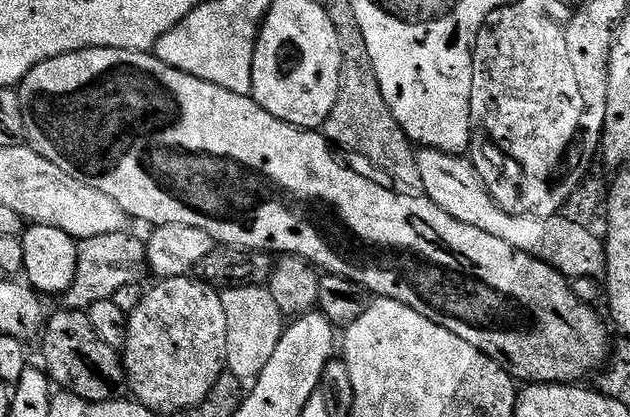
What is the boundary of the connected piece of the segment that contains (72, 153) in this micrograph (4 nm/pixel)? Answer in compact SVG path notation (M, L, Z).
M96 47L95 49L81 49L75 53L68 55L60 55L56 59L48 59L44 63L40 63L36 67L32 67L32 71L28 71L28 75L24 75L24 79L19 81L16 86L16 92L20 99L20 107L23 113L26 114L27 122L31 126L34 125L50 140L50 145L54 149L41 150L42 157L48 159L48 163L56 163L56 167L60 167L60 171L64 171L64 175L72 175L72 179L80 179L80 183L84 183L88 187L96 187L96 191L104 191L104 195L108 195L108 199L116 199L116 203L120 203L120 207L126 212L127 218L138 221L147 221L150 227L160 225L183 225L184 227L196 227L200 231L204 231L212 238L219 246L231 245L234 249L246 249L242 251L253 251L258 255L267 255L266 253L274 253L273 255L289 255L299 257L307 261L309 265L313 265L315 269L323 274L332 277L342 277L345 281L352 282L353 285L359 285L367 294L373 295L375 298L387 297L396 303L404 303L408 307L412 307L412 311L416 311L420 315L424 315L424 319L428 319L432 323L436 323L440 327L444 327L448 331L452 331L452 335L460 335L460 339L464 339L464 343L472 343L472 347L476 347L484 355L488 355L491 359L498 362L515 382L518 383L533 383L535 385L568 385L571 383L585 382L585 377L597 374L599 370L605 366L611 352L612 340L606 334L606 325L598 318L598 313L589 304L580 302L574 298L574 293L570 290L571 282L563 277L561 273L557 273L552 267L548 267L543 261L540 261L528 255L527 253L518 253L512 247L508 247L508 243L501 242L493 235L488 235L488 231L480 231L480 227L468 227L468 223L460 223L456 219L452 219L452 215L448 215L440 207L436 207L436 203L432 203L425 195L421 197L409 197L403 193L395 191L393 188L387 187L385 184L377 185L374 181L369 181L366 177L361 177L354 169L349 169L346 165L341 165L334 158L335 150L332 148L329 141L322 136L321 132L313 129L297 129L295 125L284 123L280 119L276 119L272 115L268 115L268 111L261 109L255 103L253 96L245 97L244 95L236 95L232 91L228 91L224 87L216 87L216 83L208 83L204 79L196 79L192 75L188 75L184 71L176 71L176 67L168 67L168 63L164 63L159 57L154 56L153 52L147 51L137 53L131 49L109 49L108 47Z

